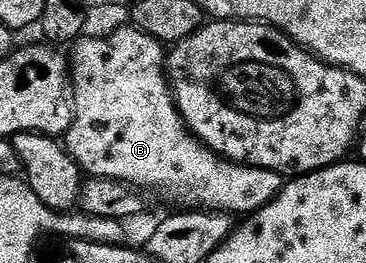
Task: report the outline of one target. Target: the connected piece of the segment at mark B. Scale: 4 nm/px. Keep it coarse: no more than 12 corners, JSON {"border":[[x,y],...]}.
{"border":[[132,24],[72,47],[63,145],[90,178],[248,216],[282,175],[222,160]]}

